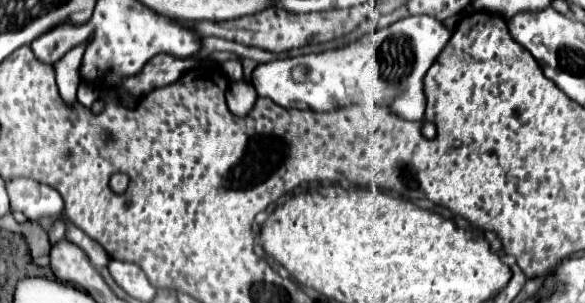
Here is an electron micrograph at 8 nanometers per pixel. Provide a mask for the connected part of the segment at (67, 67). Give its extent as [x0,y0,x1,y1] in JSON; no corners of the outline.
[55,45,85,105]

